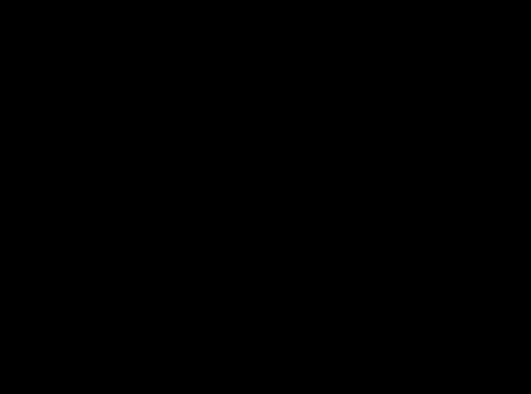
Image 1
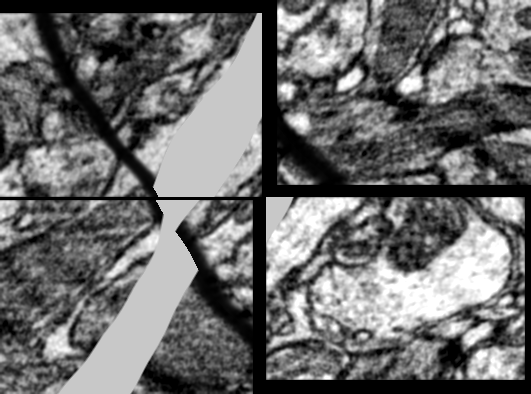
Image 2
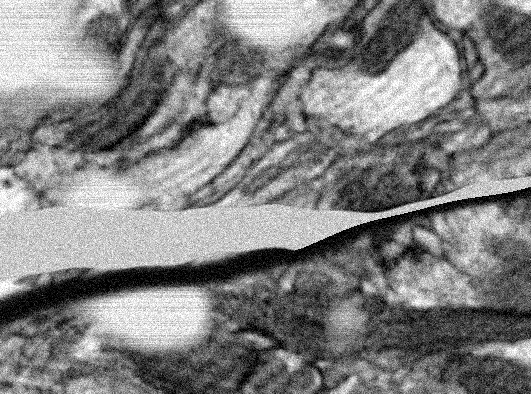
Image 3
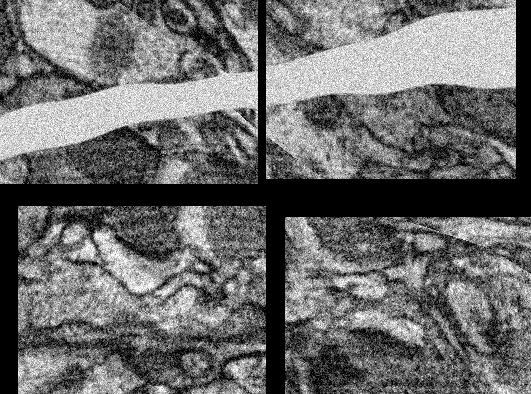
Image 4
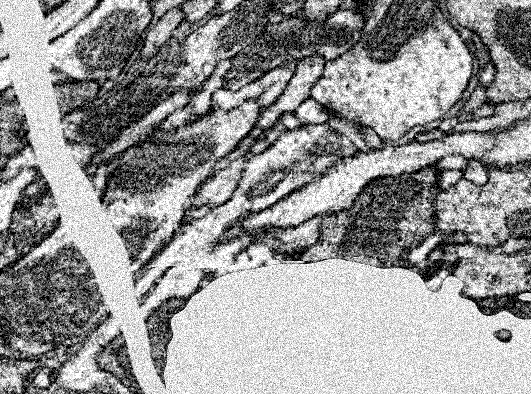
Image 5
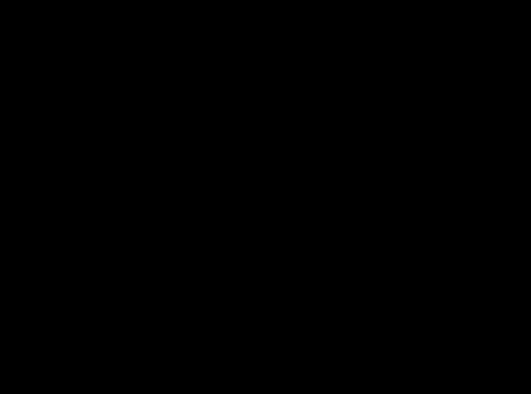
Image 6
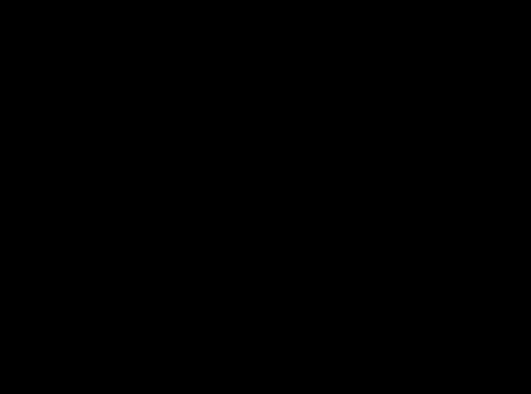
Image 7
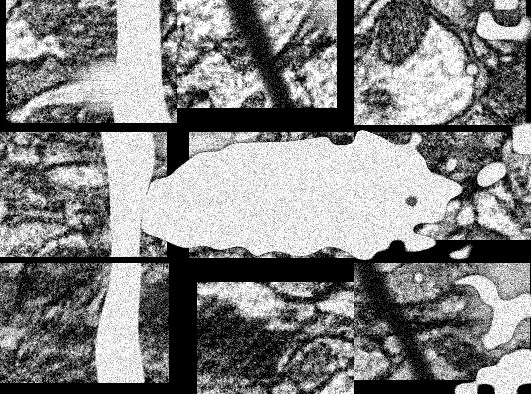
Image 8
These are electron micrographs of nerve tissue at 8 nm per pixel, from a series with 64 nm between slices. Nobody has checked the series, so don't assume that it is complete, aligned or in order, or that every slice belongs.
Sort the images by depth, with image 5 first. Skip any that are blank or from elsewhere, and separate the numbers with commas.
5, 3, 2, 8, 4

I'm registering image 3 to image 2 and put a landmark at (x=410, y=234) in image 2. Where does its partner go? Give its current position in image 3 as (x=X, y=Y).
(x=377, y=43)

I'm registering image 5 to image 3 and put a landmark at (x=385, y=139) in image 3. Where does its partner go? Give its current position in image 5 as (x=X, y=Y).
(x=407, y=137)

